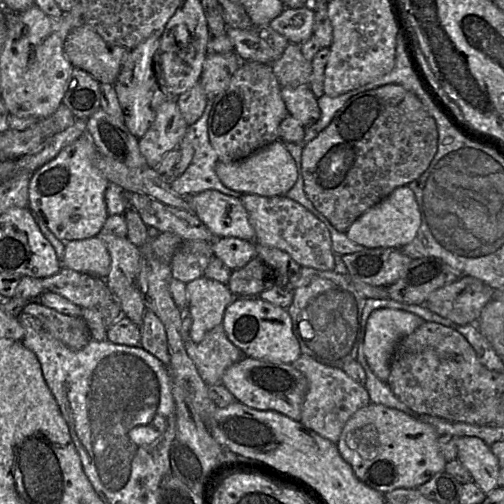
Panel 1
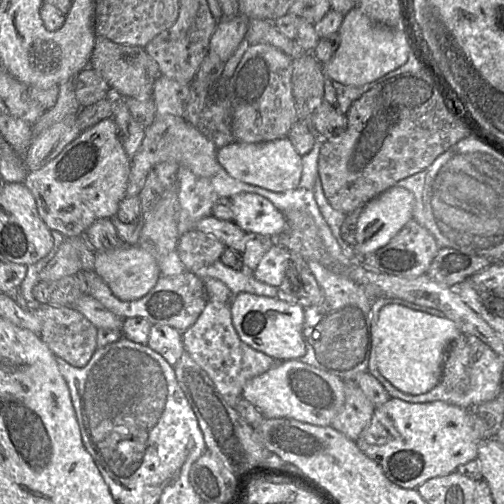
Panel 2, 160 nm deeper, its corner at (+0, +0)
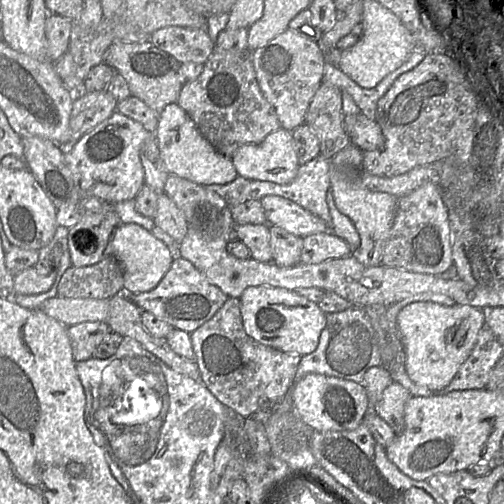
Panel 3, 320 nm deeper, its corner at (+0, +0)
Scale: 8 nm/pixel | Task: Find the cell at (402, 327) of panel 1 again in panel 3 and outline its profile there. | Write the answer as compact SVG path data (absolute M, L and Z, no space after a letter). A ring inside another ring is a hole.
M413 302L399 311L396 323L410 380L430 390L441 390L450 384L471 353L478 333L486 325L486 310L470 305Z

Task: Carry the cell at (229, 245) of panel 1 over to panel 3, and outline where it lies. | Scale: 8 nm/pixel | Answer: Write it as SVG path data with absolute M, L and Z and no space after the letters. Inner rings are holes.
M269 226L272 262L281 267L300 263L303 237L295 236L277 226Z

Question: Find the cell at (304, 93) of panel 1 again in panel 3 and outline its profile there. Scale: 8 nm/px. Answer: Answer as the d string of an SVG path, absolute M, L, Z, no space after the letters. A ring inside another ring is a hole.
M362 113L344 115L343 124L351 144L362 151L380 150L385 145L381 127Z

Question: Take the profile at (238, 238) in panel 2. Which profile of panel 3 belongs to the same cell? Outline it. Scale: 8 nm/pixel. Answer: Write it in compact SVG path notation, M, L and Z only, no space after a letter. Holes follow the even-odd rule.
M234 223L234 235L250 250L251 257L262 263L272 263L273 256L270 247L270 225L237 225Z

